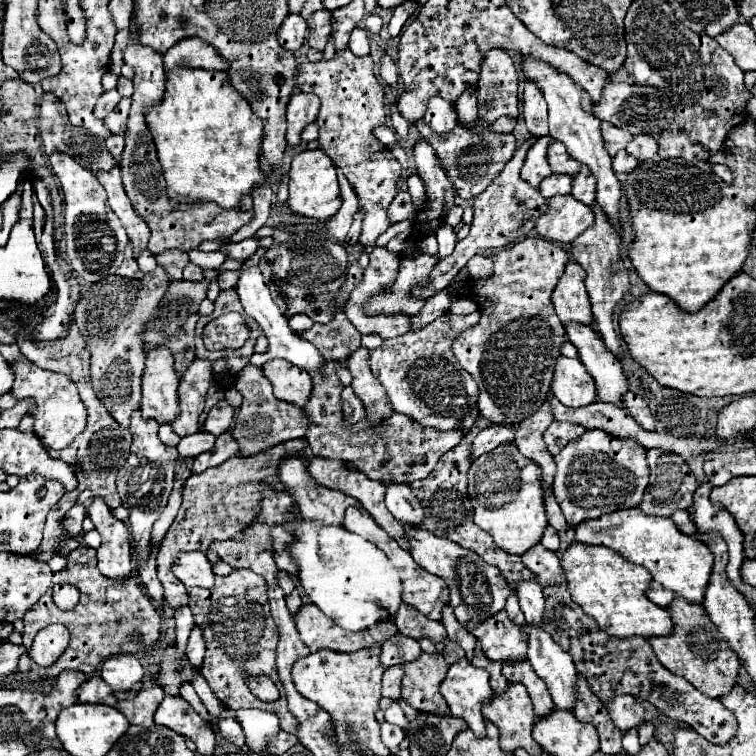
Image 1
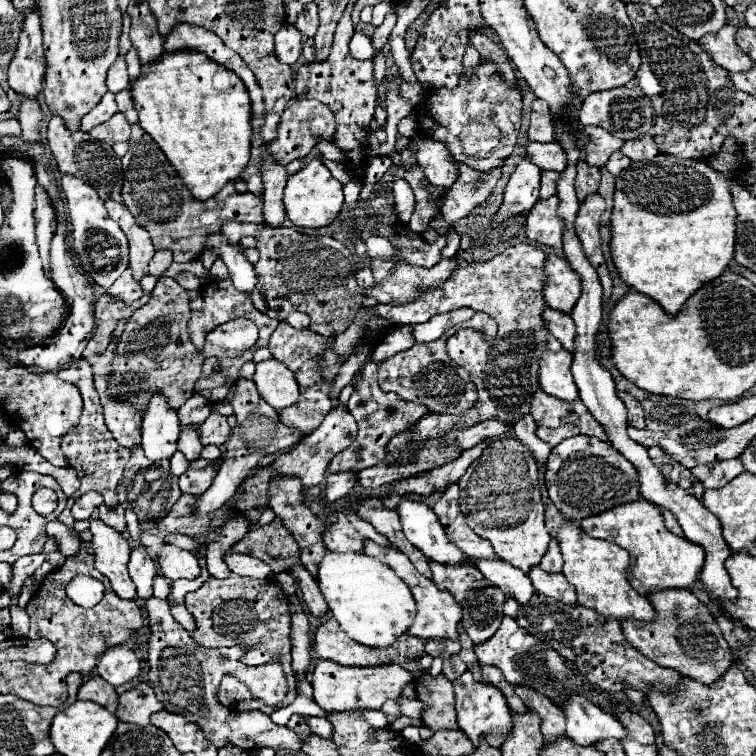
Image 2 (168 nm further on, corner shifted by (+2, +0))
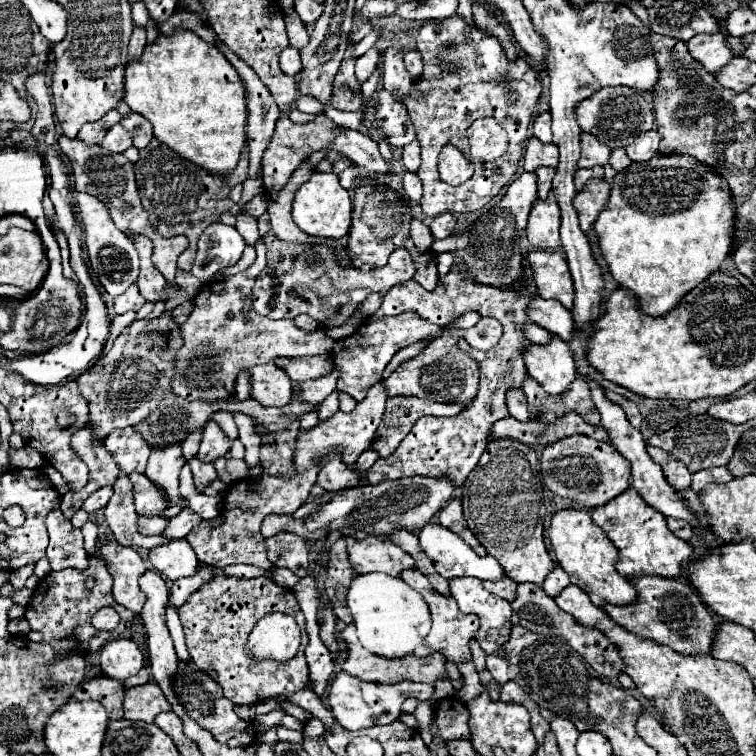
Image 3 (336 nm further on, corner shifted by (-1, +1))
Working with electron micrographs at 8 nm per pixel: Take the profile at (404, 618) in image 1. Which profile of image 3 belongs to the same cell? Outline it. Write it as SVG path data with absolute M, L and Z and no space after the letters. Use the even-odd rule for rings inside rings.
M463 662L463 664L459 664L459 670L461 670L463 678L465 678L465 684L463 684L463 688L459 690L459 696L457 696L457 698L467 704L467 700L473 700L473 698L479 696L479 692L483 692L485 688L483 688L483 684L479 682L479 674L477 674L477 670L475 670L473 664Z

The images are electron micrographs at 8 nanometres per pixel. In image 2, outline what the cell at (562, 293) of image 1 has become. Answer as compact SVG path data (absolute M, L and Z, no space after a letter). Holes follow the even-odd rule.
M550 253L546 259L546 275L548 283L544 287L544 299L548 307L560 313L570 313L582 293L578 273L568 265L566 259Z

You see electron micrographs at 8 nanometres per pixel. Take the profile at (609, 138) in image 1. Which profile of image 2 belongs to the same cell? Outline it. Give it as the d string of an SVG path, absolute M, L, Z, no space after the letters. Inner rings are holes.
M590 125L584 129L584 133L590 135L590 143L588 143L588 149L586 149L586 163L588 165L596 165L596 167L602 167L608 157L618 151L624 141L622 139L616 139L612 137L612 133L608 133L606 129L600 129L596 125Z

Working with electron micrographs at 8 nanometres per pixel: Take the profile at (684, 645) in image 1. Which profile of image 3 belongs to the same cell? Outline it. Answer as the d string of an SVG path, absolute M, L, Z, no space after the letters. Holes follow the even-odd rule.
M643 576L643 580L631 580L637 590L637 600L625 606L605 604L603 610L623 628L637 636L645 636L655 640L657 644L665 644L679 654L695 656L695 654L711 654L715 622L701 602L699 594L685 584L683 580L663 580L661 576Z

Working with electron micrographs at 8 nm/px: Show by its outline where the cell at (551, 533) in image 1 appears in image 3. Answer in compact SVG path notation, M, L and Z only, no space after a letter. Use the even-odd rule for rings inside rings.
M555 566L555 570L547 576L547 580L543 582L543 590L547 592L547 596L559 596L559 592L563 588L567 588L571 582L569 582L569 576L565 574L565 570L561 566Z

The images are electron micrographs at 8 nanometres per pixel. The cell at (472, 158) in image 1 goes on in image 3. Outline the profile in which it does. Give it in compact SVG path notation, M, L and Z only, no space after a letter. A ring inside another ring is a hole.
M449 212L443 214L443 216L433 218L433 222L429 226L429 230L431 230L431 234L433 234L435 240L443 240L443 238L451 236L453 228L455 228L455 216L449 214Z

